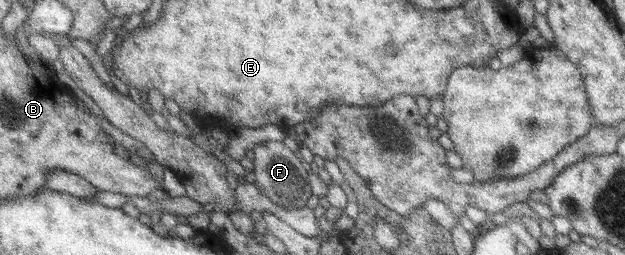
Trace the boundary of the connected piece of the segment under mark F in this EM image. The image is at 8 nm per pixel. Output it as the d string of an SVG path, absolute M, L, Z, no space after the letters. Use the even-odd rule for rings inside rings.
M265 141L256 145L253 152L254 184L261 194L280 207L304 207L311 190L308 189L309 181L306 181L306 171L300 167L300 161L298 157L294 157L294 151L290 151L290 148L286 147L282 141Z

